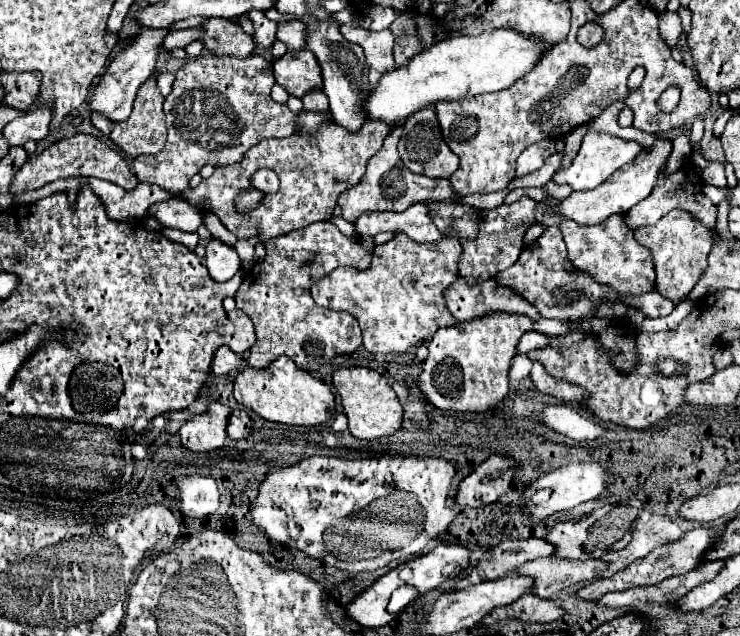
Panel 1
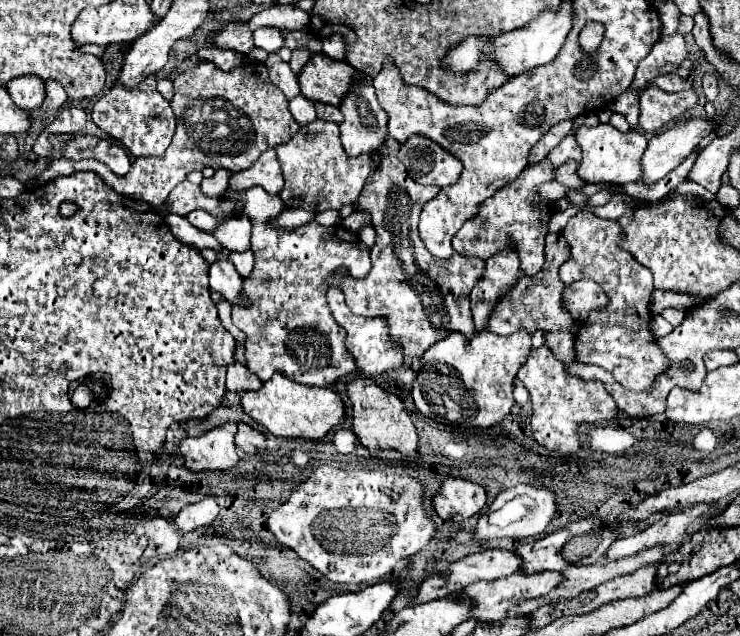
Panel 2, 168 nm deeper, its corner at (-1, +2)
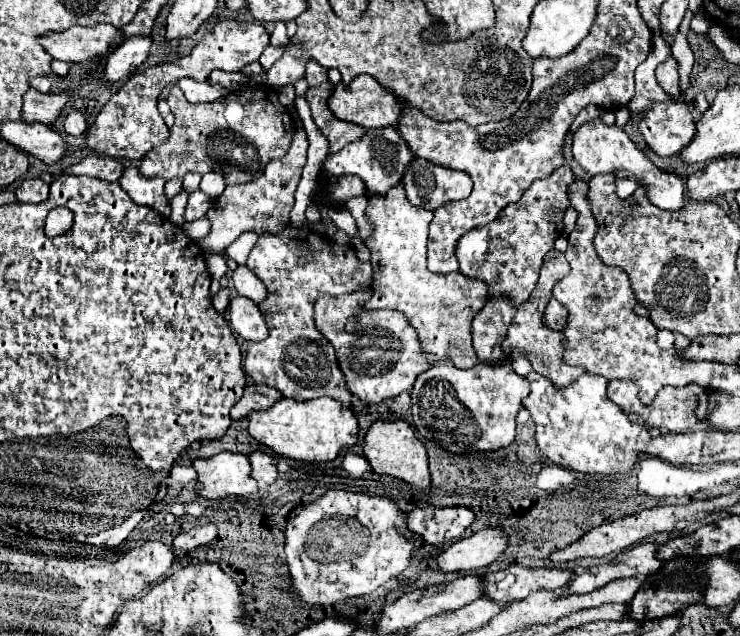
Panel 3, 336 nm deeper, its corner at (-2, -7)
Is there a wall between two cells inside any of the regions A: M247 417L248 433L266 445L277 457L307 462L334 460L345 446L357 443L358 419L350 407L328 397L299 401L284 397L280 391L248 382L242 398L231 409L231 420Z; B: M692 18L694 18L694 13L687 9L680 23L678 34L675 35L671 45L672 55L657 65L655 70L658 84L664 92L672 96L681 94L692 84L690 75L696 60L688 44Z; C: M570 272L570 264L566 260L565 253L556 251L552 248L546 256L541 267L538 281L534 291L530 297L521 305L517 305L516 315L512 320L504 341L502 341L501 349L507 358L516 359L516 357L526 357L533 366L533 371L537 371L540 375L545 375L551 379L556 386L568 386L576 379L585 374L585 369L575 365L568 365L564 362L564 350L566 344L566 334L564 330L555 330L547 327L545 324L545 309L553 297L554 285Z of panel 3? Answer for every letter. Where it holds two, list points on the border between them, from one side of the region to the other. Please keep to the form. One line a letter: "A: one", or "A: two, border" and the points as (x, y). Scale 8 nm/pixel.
A: two, border (282, 395), (267, 408), (252, 410), (246, 416)
B: two, border (672, 54), (677, 62), (679, 89), (681, 91)
C: one

